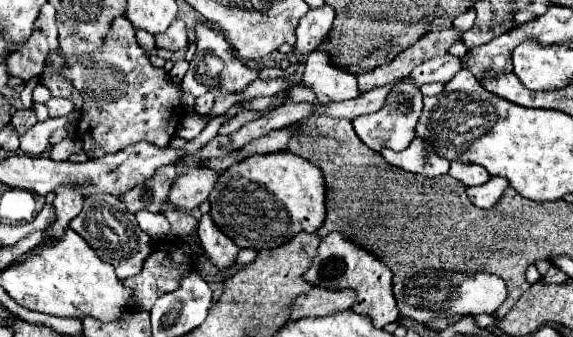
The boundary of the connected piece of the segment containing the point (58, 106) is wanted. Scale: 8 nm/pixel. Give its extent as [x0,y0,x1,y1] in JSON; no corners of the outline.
[45,97,75,117]

